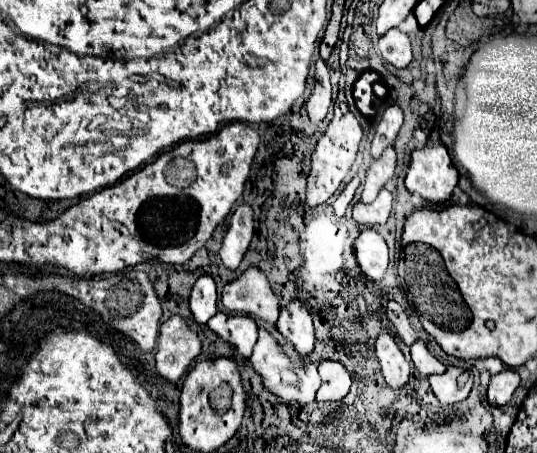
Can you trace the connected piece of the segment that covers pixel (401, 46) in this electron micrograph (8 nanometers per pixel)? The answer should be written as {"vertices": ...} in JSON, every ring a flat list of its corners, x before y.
{"vertices":[[398,27,386,31,380,41,378,47,382,51,382,57,392,63,394,67,406,67,412,61,412,49,410,49,410,37,406,33,402,33]]}

